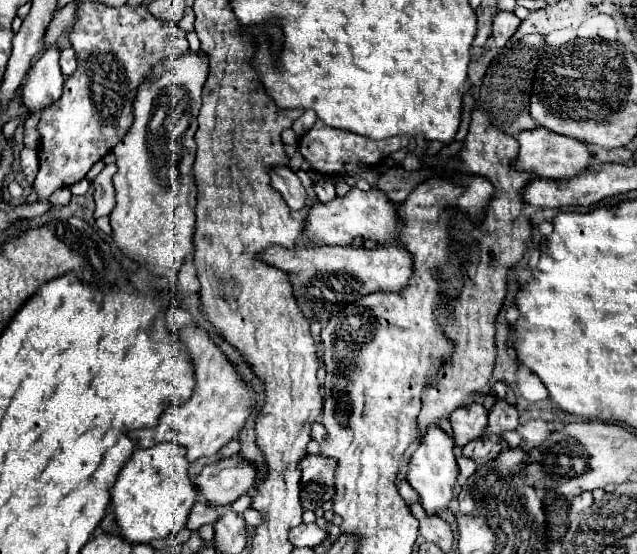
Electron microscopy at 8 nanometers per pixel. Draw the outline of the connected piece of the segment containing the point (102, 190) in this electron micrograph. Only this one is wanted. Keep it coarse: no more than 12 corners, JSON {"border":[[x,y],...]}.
{"border":[[108,164],[94,180],[95,219],[108,216],[116,204]]}

